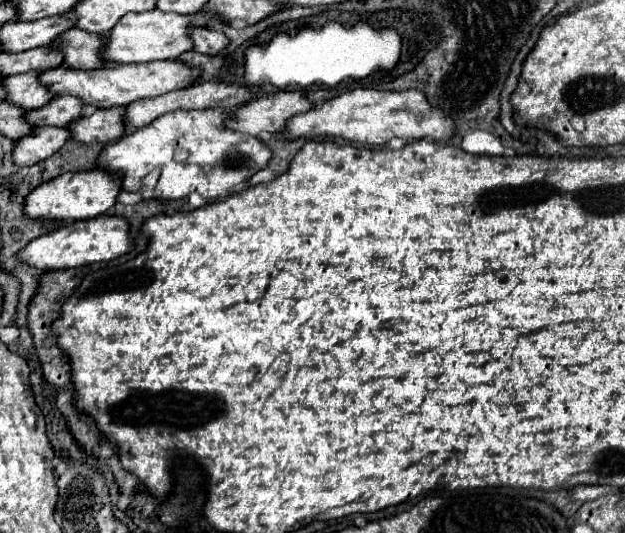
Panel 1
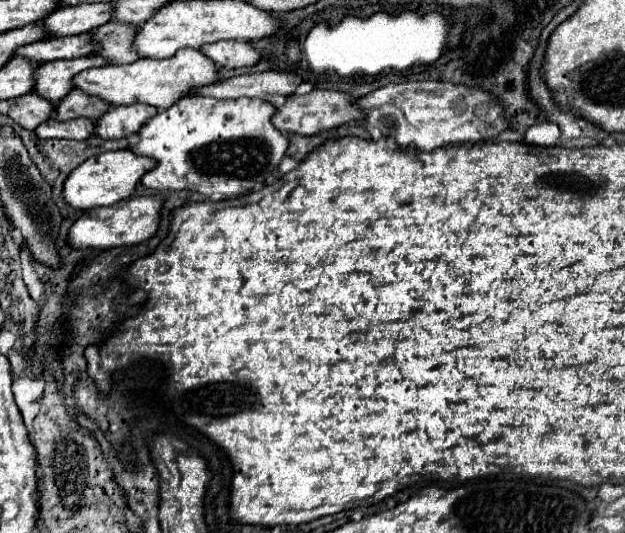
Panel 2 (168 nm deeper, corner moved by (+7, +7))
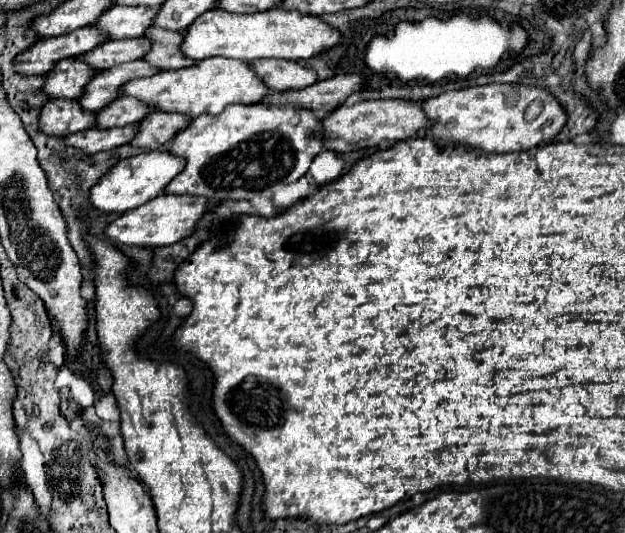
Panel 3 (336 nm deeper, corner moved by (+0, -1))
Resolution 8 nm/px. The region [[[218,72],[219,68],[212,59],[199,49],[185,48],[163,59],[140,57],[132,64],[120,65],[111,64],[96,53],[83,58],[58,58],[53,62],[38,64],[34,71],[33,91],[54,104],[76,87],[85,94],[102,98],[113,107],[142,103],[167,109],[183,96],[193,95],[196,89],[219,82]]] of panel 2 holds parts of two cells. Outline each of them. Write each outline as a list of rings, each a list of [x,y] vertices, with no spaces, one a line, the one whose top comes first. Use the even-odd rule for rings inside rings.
[[[185,48],[178,50],[170,58],[155,59],[140,57],[132,64],[107,64],[80,72],[73,78],[76,89],[91,94],[97,99],[110,103],[111,106],[128,106],[142,103],[157,109],[167,109],[181,100],[183,96],[191,96],[196,89],[215,84],[221,80],[219,68],[199,49]]]
[[[99,53],[79,58],[58,58],[53,62],[38,64],[34,71],[33,91],[57,104],[74,89],[73,78],[84,70],[109,64]]]

